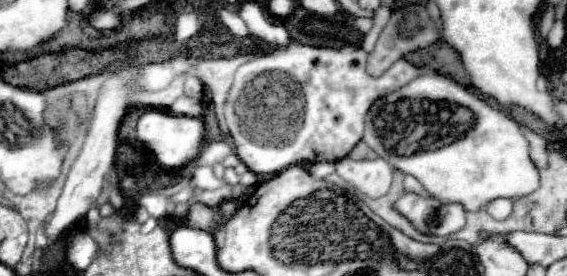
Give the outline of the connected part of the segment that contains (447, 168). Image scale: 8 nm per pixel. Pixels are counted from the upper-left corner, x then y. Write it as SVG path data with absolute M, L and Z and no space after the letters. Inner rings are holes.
M423 74L413 82L409 82L407 86L389 94L387 100L379 100L379 104L375 104L367 114L367 128L363 142L371 146L381 158L385 158L397 170L415 176L435 200L439 200L441 204L457 202L467 212L479 212L491 200L501 196L503 198L527 196L535 192L541 184L539 170L529 156L529 142L523 134L523 128L507 114L491 108L485 100L479 100L473 92L469 92L467 88L455 84L451 78L441 74ZM409 100L445 102L449 108L463 106L473 114L473 124L461 138L455 138L455 142L447 146L447 154L431 154L431 150L413 150L413 146L409 146L411 140L405 142L405 138L409 138L409 134L415 134L413 128L419 122L413 116L415 110L413 104L409 106ZM397 102L403 104L395 110ZM383 112L387 114L395 112L397 126L393 124L391 118L385 118L385 124L377 126L377 116L381 116Z

